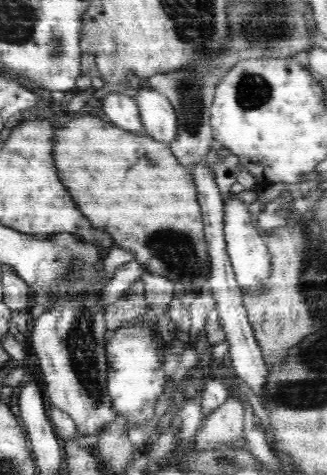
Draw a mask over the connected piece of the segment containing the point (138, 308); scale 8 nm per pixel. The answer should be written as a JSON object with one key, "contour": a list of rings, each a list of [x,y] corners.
{"contour":[[[134,281],[128,290],[112,304],[104,308],[104,319],[108,332],[114,332],[122,325],[132,321],[138,321],[138,316],[148,312],[148,305],[145,304],[144,284]]]}

